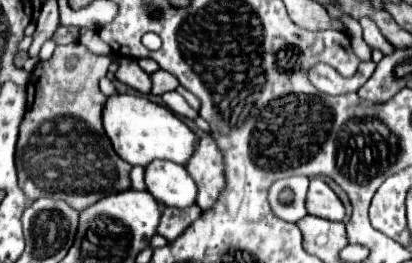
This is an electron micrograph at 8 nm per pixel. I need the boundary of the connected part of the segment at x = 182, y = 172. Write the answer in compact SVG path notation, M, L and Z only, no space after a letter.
M168 160L150 162L146 166L146 190L164 206L186 208L196 204L196 182L186 168Z

